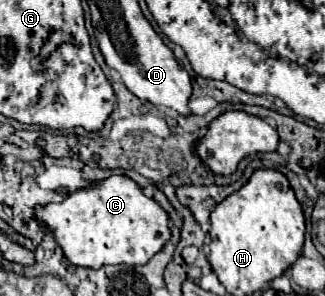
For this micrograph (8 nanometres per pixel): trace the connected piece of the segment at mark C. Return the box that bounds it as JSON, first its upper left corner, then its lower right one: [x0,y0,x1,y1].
[35,175,171,269]

